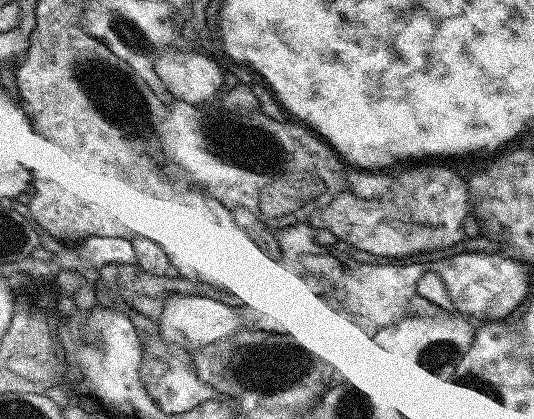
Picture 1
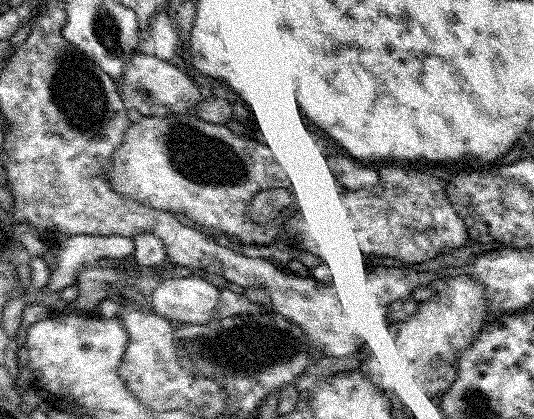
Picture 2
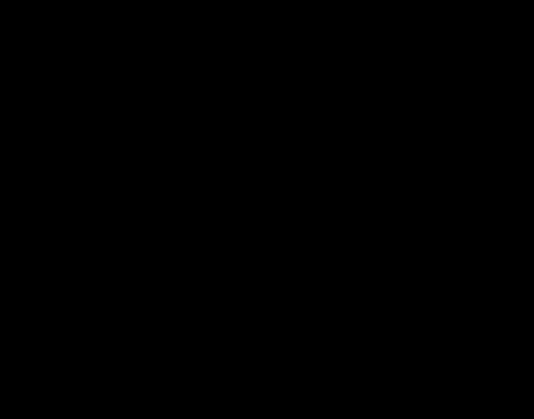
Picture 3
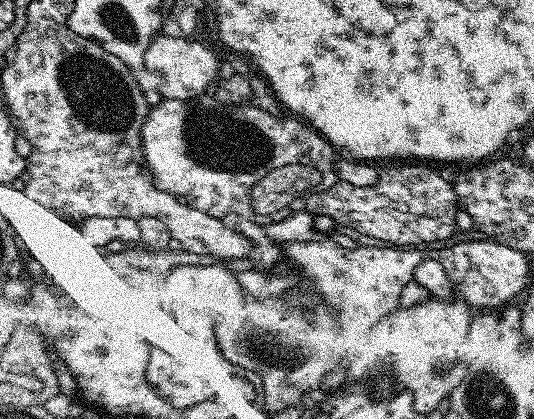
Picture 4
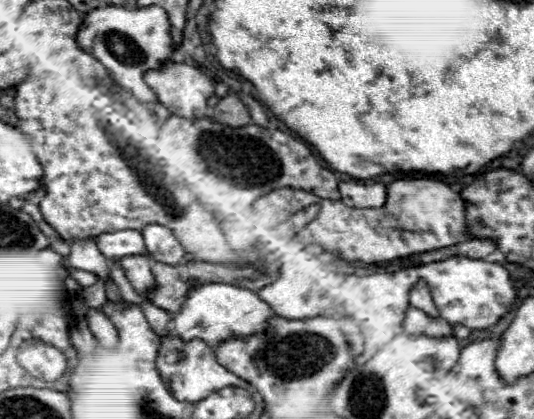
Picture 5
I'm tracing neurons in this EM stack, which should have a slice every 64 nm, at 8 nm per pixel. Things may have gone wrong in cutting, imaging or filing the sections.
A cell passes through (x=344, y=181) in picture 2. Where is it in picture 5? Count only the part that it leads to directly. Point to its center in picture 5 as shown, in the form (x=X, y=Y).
(x=361, y=196)

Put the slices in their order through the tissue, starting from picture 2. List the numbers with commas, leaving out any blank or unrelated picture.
2, 4, 1, 5

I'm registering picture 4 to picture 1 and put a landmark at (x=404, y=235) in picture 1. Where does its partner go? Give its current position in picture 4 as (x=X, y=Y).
(x=403, y=223)

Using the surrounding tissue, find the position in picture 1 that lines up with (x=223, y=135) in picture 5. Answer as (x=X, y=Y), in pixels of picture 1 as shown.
(x=235, y=126)

